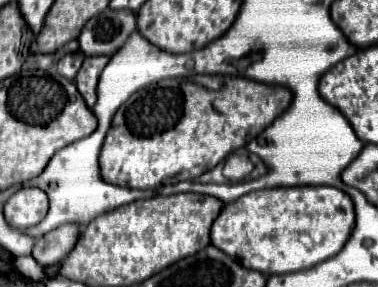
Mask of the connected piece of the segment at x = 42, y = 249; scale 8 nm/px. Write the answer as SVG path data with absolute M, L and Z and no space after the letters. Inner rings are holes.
M76 223L56 227L52 233L46 233L44 237L36 239L32 257L40 265L54 265L54 263L62 261L74 249L78 235L80 235L80 225L76 225Z

